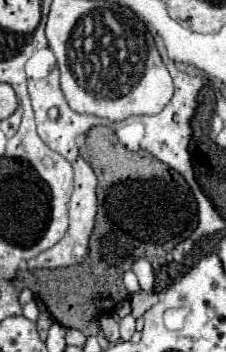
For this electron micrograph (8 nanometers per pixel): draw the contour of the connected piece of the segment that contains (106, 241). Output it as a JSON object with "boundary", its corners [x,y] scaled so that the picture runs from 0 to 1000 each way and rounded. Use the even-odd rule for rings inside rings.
{"boundary":[[[412,358],[385,375],[385,398],[358,420],[358,449],[403,466],[438,511],[438,528],[429,528],[438,602],[420,625],[420,653],[403,665],[385,733],[350,756],[111,773],[102,807],[128,813],[146,830],[181,835],[208,881],[270,926],[341,932],[376,955],[403,955],[403,949],[420,955],[438,943],[438,926],[403,915],[403,898],[456,881],[500,881],[535,852],[571,841],[571,830],[535,807],[535,790],[580,761],[588,739],[606,727],[650,727],[677,761],[695,767],[730,744],[739,716],[845,670],[845,659],[872,648],[872,574],[836,523],[810,511],[792,489],[757,483],[739,466],[704,460],[686,443],[650,438],[642,426],[615,426],[615,432],[562,426],[544,409],[518,403],[518,386],[482,358]]]}

